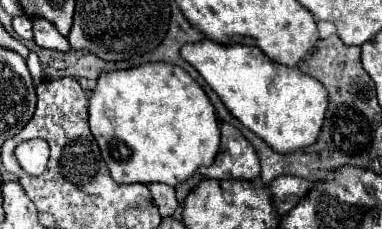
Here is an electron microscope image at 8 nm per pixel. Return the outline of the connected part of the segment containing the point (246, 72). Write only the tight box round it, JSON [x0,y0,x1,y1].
[182,39,328,153]

